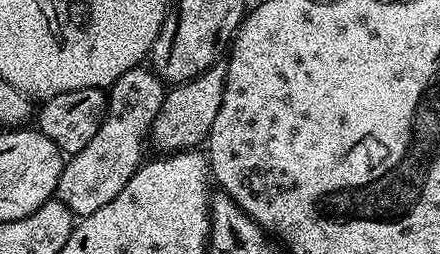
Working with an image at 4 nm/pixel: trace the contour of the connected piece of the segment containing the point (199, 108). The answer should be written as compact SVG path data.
M212 65L207 71L195 75L195 79L185 81L181 85L172 86L163 99L163 107L159 107L159 115L155 115L151 145L162 154L180 153L187 149L197 149L208 138L211 126L215 123L215 115L219 115L219 103L223 103L223 87L225 86L225 65Z

